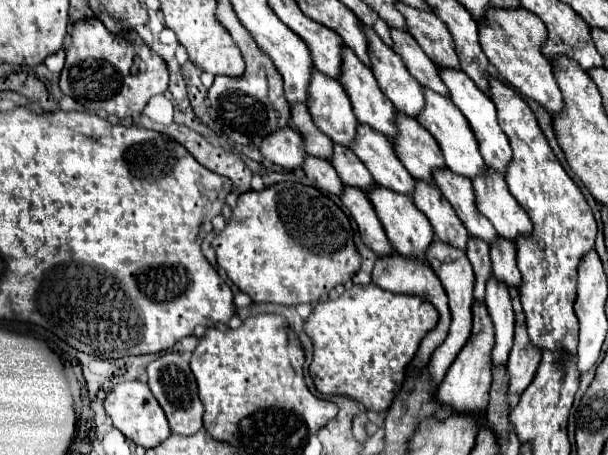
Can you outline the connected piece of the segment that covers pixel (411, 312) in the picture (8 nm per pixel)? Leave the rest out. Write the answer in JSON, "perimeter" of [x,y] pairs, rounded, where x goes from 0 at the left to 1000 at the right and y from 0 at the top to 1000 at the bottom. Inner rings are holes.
{"perimeter":[[[613,624],[571,637],[558,659],[525,664],[502,708],[515,747],[508,826],[528,866],[574,870],[604,901],[637,905],[692,747],[719,708],[719,677],[699,655],[643,646]]]}

